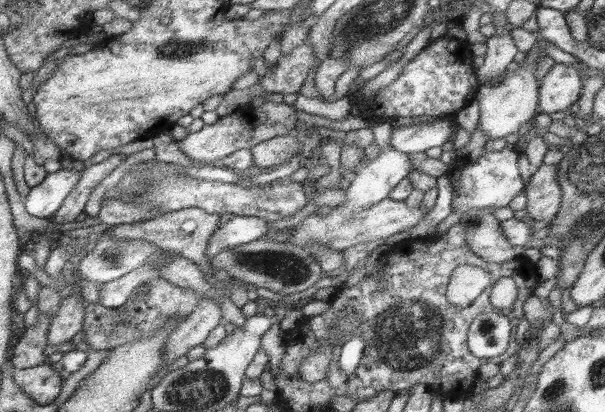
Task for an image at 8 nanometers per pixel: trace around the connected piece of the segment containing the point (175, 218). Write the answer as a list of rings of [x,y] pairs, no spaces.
[[[184,208],[178,211],[169,211],[138,223],[125,223],[112,226],[107,230],[113,237],[121,239],[145,239],[155,243],[164,252],[172,252],[174,255],[184,257],[198,265],[204,275],[215,275],[212,264],[205,256],[208,239],[216,231],[221,215],[218,213],[206,213],[200,208]]]

